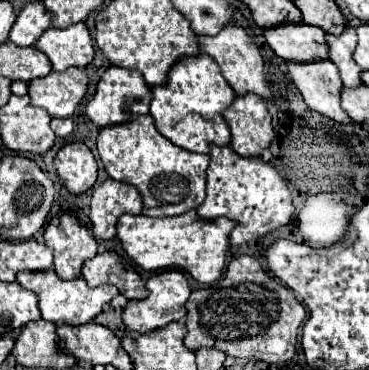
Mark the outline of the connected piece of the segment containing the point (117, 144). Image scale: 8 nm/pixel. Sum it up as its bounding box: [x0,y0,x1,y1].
[97,115,209,217]

